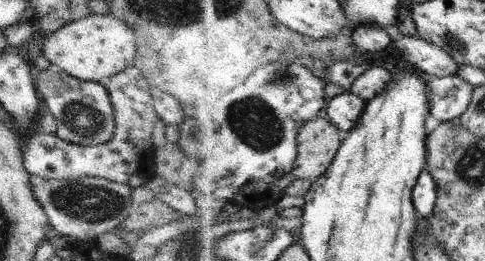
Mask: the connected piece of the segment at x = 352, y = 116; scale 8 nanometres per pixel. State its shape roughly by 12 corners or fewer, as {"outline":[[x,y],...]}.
{"outline":[[345,91],[325,115],[346,135],[355,130],[367,101]]}

